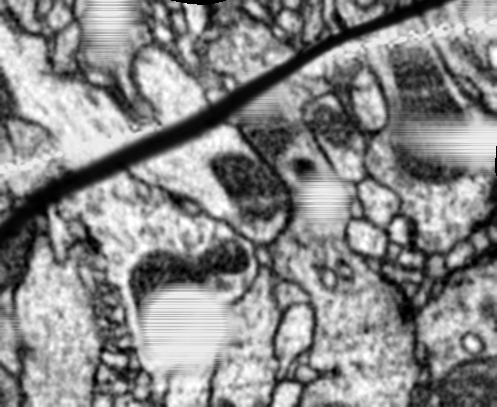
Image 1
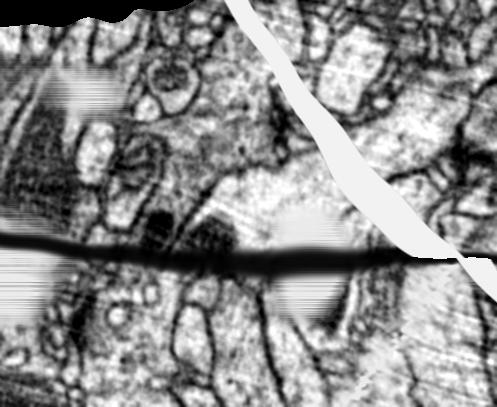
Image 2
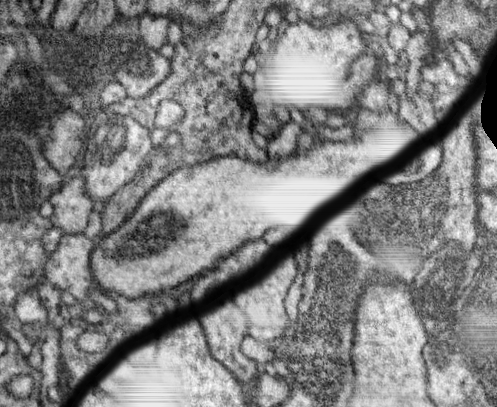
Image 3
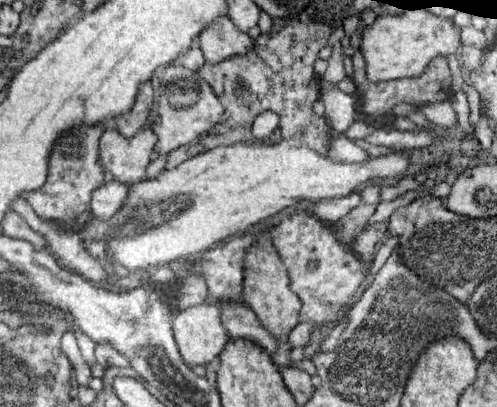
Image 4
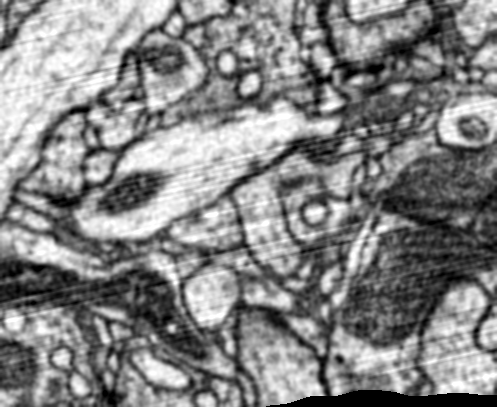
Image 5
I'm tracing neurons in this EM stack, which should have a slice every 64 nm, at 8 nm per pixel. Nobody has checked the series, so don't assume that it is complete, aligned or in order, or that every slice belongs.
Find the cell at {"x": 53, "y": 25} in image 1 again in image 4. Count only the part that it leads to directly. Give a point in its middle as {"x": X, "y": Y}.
{"x": 472, "y": 56}

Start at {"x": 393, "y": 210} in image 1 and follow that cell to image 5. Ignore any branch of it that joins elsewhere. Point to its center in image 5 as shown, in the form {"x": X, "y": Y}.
{"x": 115, "y": 129}

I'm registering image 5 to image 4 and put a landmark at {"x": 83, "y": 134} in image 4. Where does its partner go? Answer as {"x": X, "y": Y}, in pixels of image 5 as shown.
{"x": 70, "y": 111}

